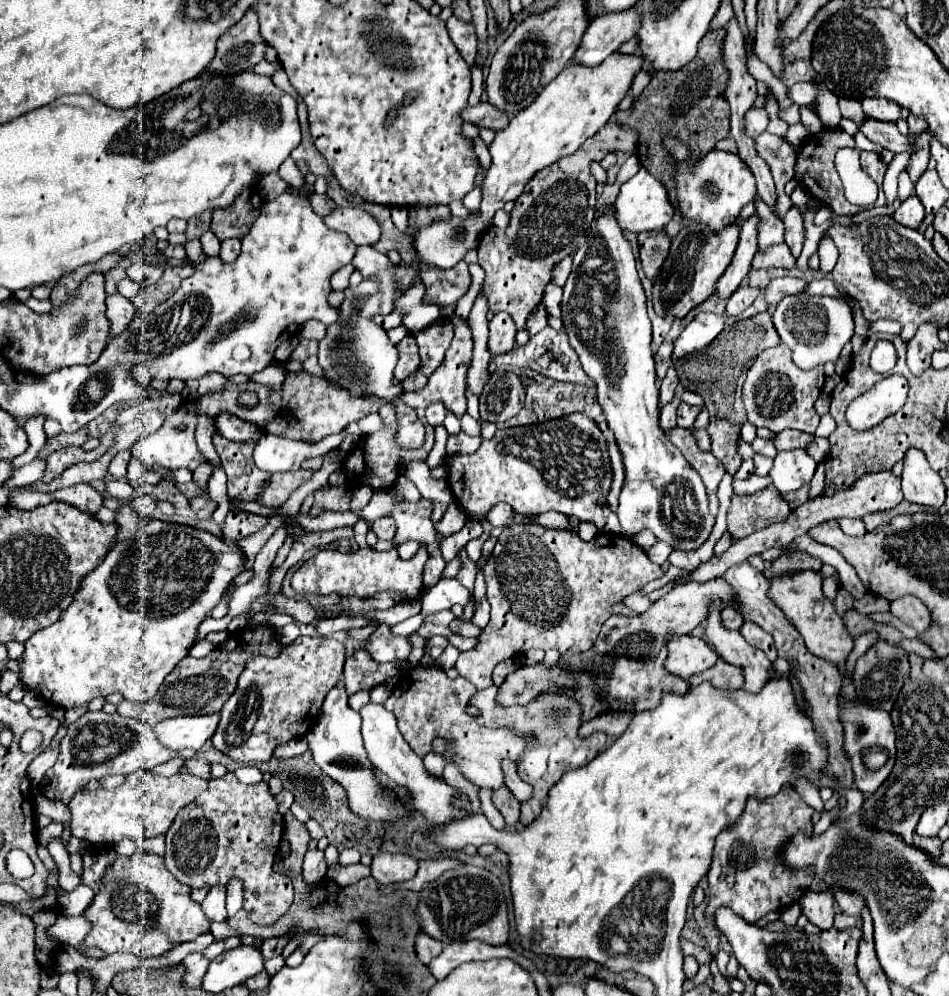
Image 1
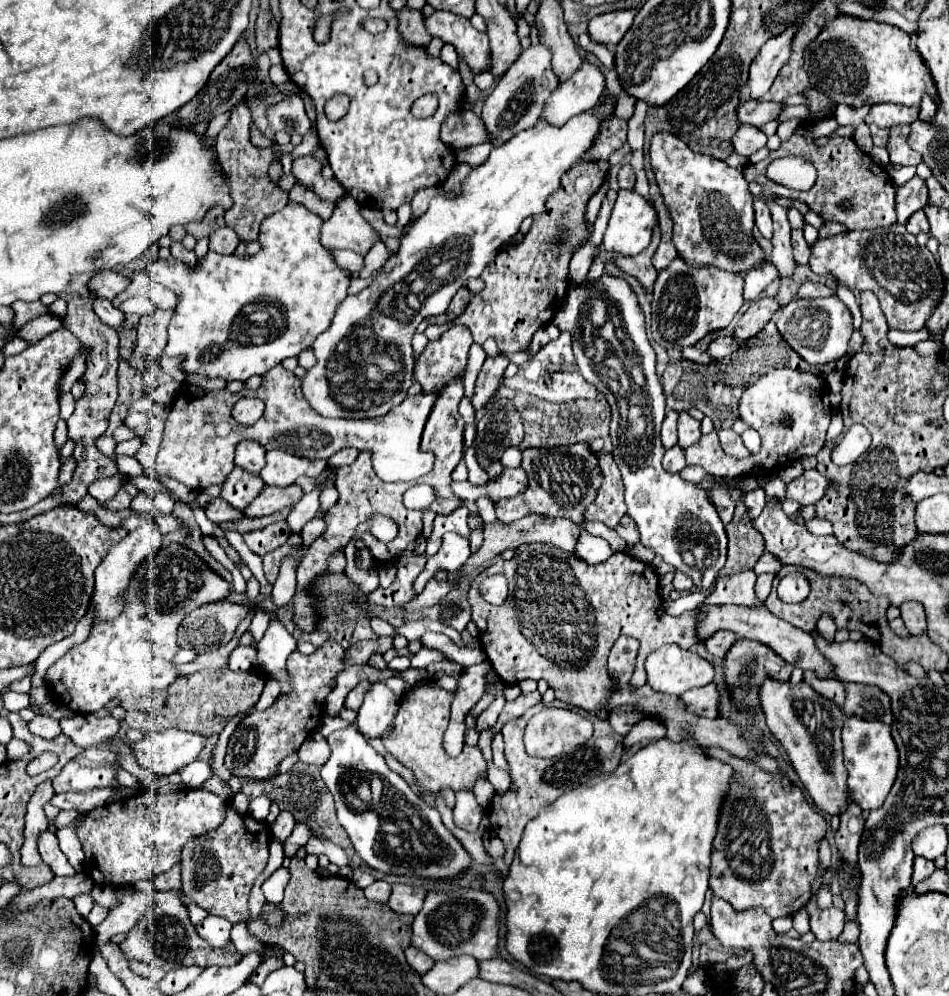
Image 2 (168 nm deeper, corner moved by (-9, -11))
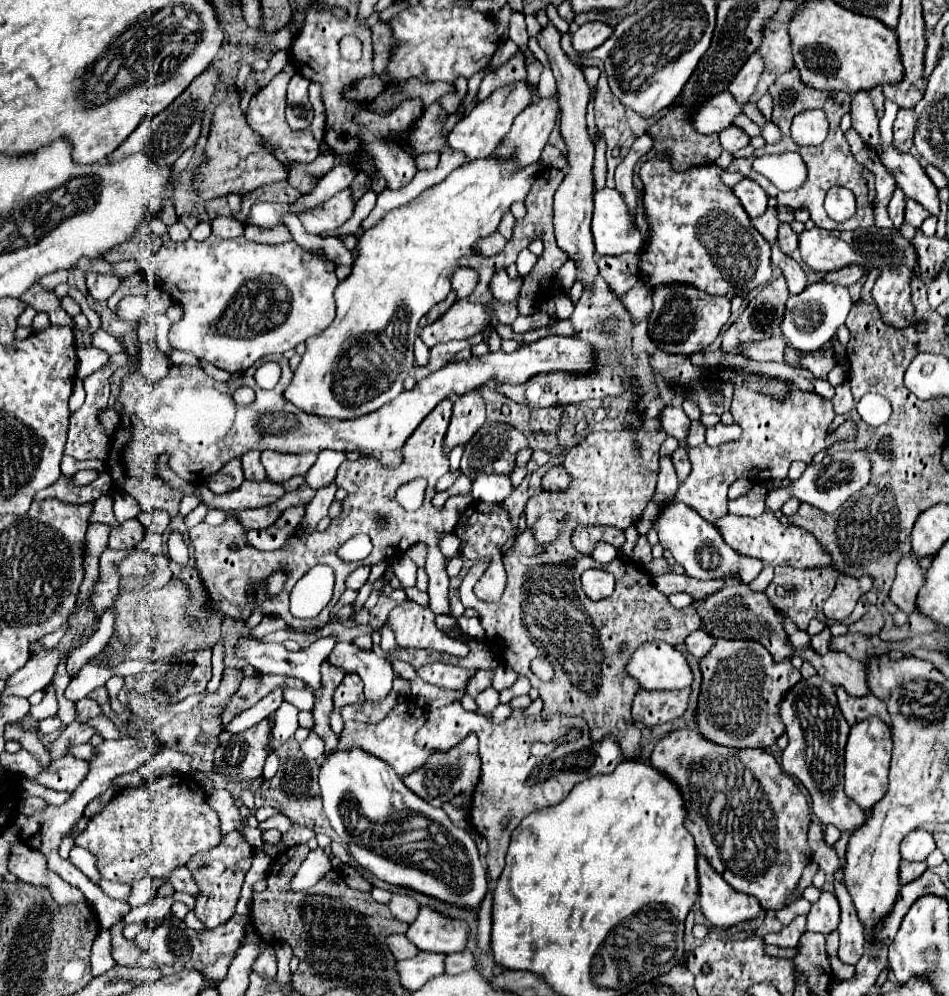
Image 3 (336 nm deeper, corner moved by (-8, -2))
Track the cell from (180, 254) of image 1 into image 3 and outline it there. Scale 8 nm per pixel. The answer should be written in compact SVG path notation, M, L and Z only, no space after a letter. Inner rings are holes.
M176 223L176 225L168 227L168 233L170 233L170 239L176 241L176 243L184 243L190 237L190 231L182 223Z

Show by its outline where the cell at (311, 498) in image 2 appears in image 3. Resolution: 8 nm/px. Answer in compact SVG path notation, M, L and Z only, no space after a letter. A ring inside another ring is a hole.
M322 451L318 455L318 461L306 473L306 485L310 485L314 491L318 491L324 485L330 485L334 481L334 477L336 477L336 469L340 467L340 463L344 459L346 459L344 453Z

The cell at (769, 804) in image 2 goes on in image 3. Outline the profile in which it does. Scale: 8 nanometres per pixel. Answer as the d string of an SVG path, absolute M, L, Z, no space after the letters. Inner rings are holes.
M678 729L678 731L672 731L668 737L664 737L652 751L650 755L650 763L668 773L672 777L672 781L678 781L682 793L684 793L684 799L686 799L686 805L688 805L688 829L690 833L694 835L694 841L696 841L696 849L702 857L708 859L708 863L722 875L722 879L736 891L740 893L748 893L748 895L754 895L760 905L764 905L764 909L782 909L788 901L790 895L794 895L796 887L798 887L798 881L802 877L802 871L804 867L810 863L812 859L812 853L810 853L810 847L808 847L808 839L806 839L806 833L808 833L808 827L812 823L812 817L810 817L810 805L804 797L804 793L798 789L796 781L784 773L784 769L776 763L774 755L766 753L764 749L734 749L734 747L724 747L724 745L718 745L714 741L704 741L704 737L698 733L698 731L688 731L688 729Z

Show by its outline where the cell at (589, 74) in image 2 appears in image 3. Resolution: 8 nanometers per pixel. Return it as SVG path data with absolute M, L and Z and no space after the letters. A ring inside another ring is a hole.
M558 91L552 97L542 97L538 103L528 105L514 121L508 137L504 137L504 141L500 143L500 147L494 151L496 155L510 155L512 151L516 151L516 159L520 165L530 165L536 159L540 159L540 153L548 141L550 131L556 125L556 117L560 115L560 95Z

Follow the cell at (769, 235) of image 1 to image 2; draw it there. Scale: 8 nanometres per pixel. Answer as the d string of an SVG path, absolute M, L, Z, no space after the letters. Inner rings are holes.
M755 200L753 202L755 208L755 226L759 228L759 232L771 240L773 234L773 226L771 226L771 214L769 214L769 206L763 200Z

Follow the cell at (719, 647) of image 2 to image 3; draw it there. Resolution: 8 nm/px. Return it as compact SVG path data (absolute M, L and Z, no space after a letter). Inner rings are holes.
M698 629L696 633L688 635L688 639L686 639L684 643L688 645L688 651L690 651L694 657L704 657L704 655L712 649L714 641L716 641L716 639L714 639L706 629Z

